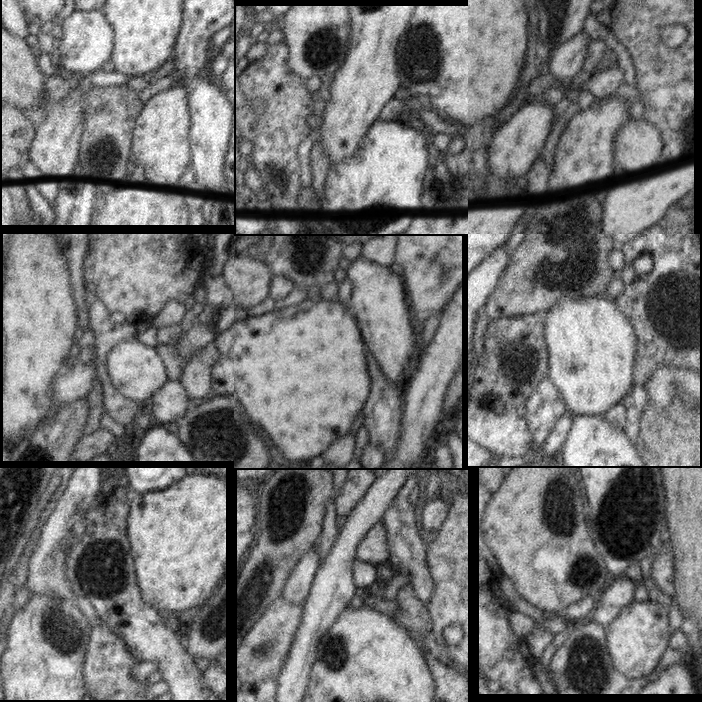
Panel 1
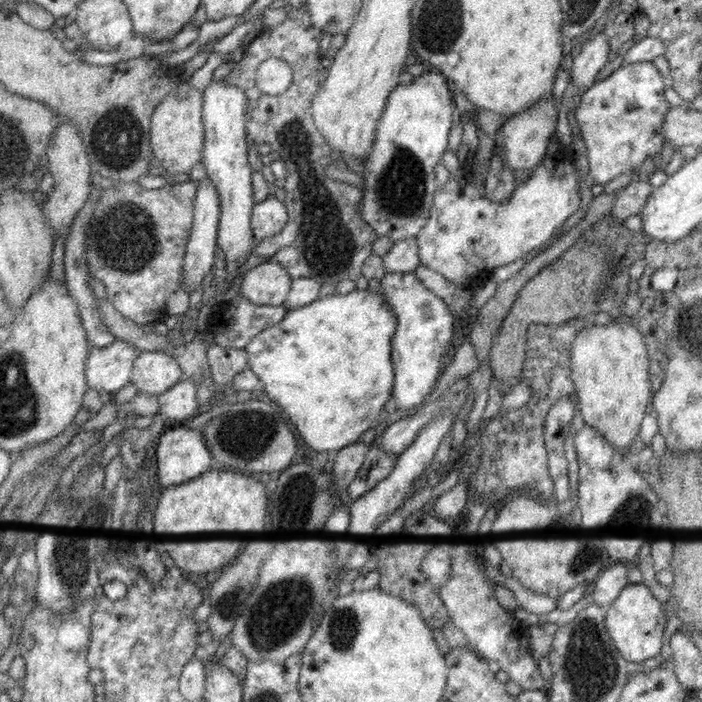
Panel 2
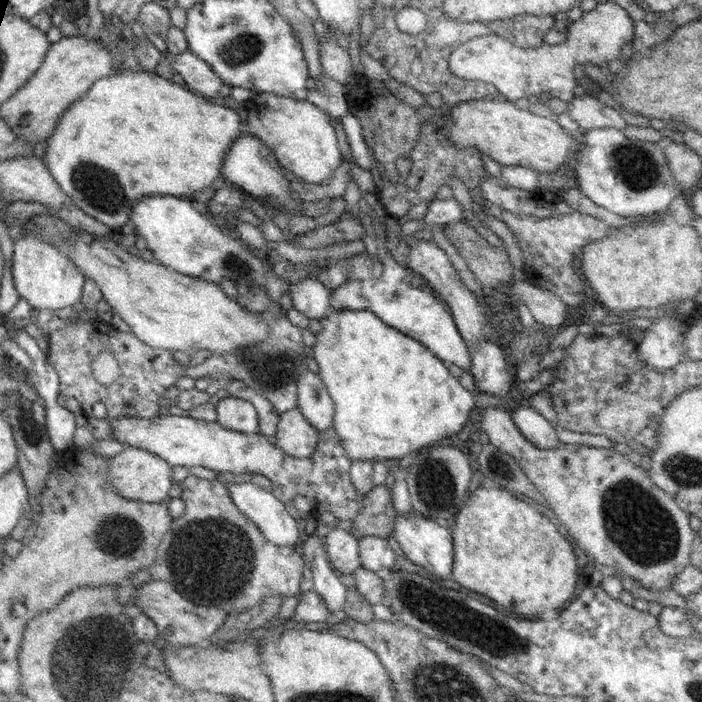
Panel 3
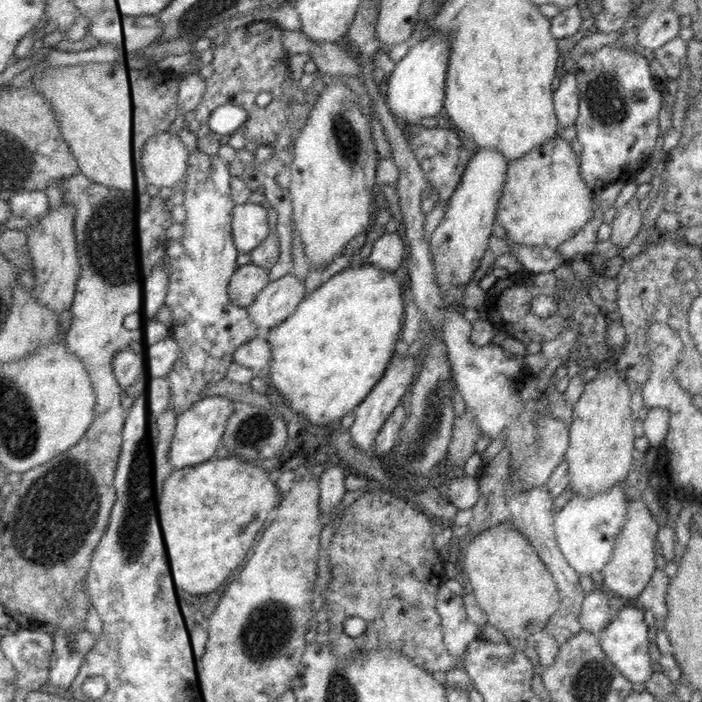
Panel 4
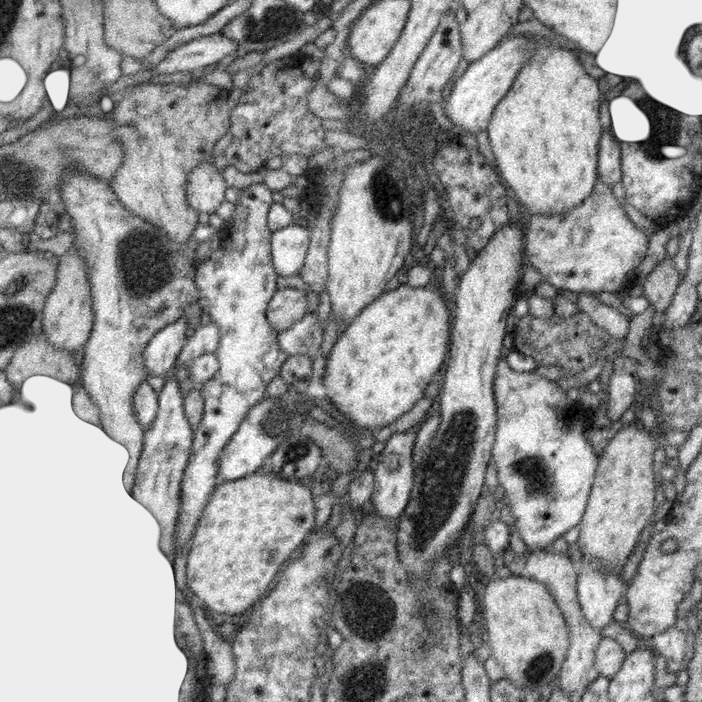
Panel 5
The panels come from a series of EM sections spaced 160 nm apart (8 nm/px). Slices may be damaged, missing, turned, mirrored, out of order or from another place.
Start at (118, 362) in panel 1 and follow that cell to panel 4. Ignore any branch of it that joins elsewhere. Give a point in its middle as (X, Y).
(156, 361)

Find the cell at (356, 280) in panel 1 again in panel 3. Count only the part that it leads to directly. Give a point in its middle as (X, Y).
(413, 312)

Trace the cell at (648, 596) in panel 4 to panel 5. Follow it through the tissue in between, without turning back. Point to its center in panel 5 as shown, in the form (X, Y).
(671, 644)

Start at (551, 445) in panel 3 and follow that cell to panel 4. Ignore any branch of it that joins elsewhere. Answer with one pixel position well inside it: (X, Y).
(332, 486)

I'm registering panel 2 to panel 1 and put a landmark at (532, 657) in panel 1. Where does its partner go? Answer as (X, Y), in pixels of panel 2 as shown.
(529, 640)

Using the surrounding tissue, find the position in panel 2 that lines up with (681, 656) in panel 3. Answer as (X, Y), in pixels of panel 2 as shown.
(168, 694)

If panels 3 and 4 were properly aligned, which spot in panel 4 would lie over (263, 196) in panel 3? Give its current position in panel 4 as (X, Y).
(471, 181)

